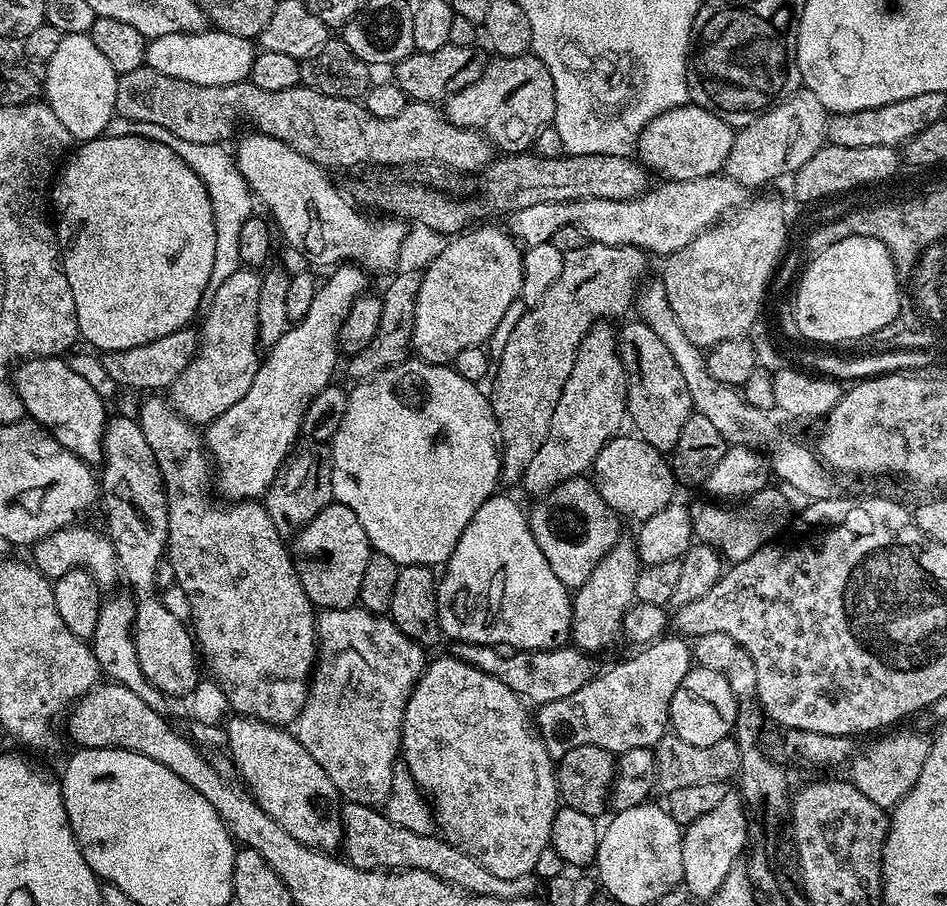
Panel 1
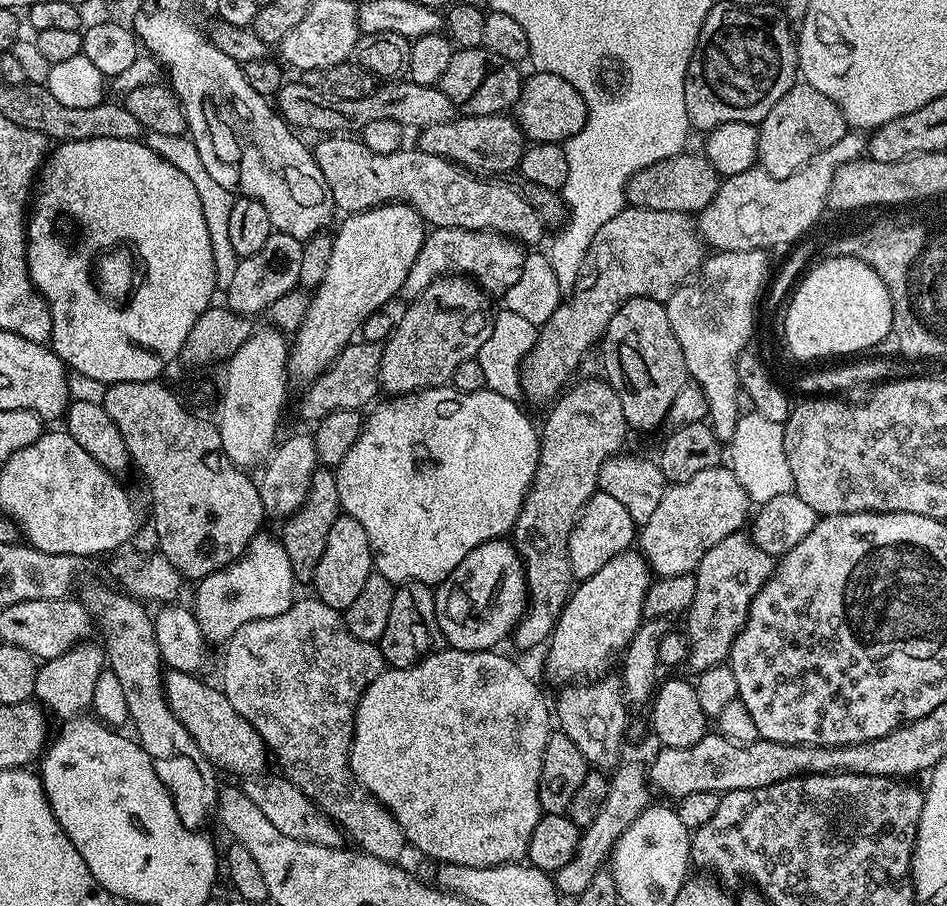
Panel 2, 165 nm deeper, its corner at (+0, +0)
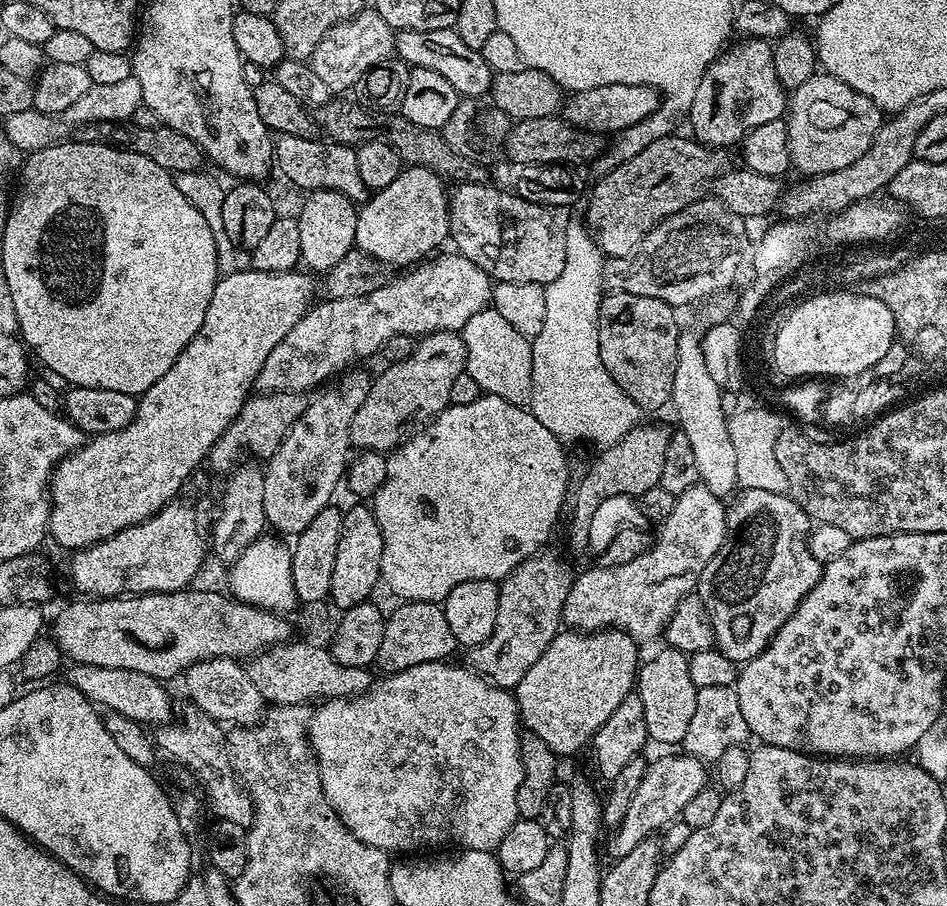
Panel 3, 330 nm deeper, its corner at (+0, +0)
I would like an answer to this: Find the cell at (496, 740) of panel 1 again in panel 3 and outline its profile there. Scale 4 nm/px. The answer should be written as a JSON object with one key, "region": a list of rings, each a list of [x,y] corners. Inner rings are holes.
{"region":[[[435,660],[418,666],[410,666],[401,672],[385,675],[384,680],[377,679],[372,687],[361,696],[347,698],[328,698],[319,705],[320,708],[311,713],[308,722],[308,740],[312,744],[312,753],[316,756],[322,790],[338,814],[338,818],[362,842],[383,852],[395,854],[396,851],[412,854],[415,848],[423,844],[456,844],[461,849],[482,850],[495,849],[496,845],[506,838],[506,830],[514,826],[518,819],[518,786],[522,782],[522,762],[520,761],[520,733],[522,721],[516,705],[515,695],[509,689],[499,688],[489,680],[485,680],[479,672],[471,667],[463,668],[460,664],[452,664]]]}

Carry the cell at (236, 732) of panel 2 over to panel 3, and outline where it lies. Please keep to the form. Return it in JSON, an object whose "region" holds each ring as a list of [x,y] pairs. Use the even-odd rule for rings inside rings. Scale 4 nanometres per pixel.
{"region":[[[72,664],[69,667],[67,683],[73,684],[92,704],[99,706],[108,712],[117,712],[134,722],[145,726],[163,726],[171,724],[174,719],[174,708],[172,712],[172,696],[167,692],[161,681],[150,678],[150,674],[142,674],[134,670],[122,670],[114,666],[86,666],[85,664]]]}

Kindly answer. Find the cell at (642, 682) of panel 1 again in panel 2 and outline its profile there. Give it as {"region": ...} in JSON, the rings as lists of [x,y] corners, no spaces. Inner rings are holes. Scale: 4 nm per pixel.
{"region":[[[744,530],[730,534],[722,542],[718,542],[718,546],[706,550],[694,573],[692,604],[686,613],[686,668],[693,674],[710,670],[731,657],[732,643],[746,622],[752,599],[772,577],[773,567],[774,558],[756,545]]]}

